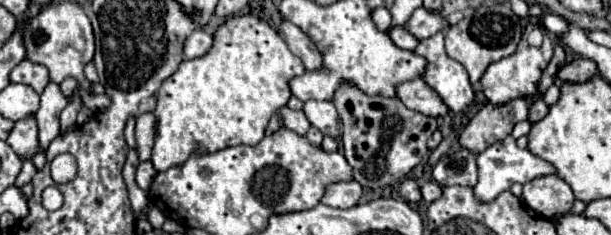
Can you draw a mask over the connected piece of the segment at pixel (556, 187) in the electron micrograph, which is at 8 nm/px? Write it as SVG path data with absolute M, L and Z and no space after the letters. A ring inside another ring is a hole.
M544 175L526 183L522 199L530 209L548 219L570 211L574 205L574 193L570 185L556 175Z

